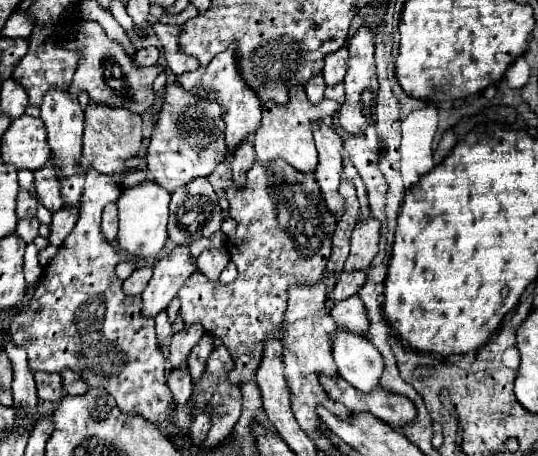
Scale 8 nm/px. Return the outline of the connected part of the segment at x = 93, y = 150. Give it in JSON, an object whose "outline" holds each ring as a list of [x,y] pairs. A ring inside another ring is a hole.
{"outline":[[[90,101],[86,107],[86,121],[84,121],[84,147],[80,165],[84,169],[96,169],[98,173],[112,175],[122,169],[124,161],[136,157],[140,143],[142,143],[142,119],[136,113],[128,113],[128,109],[108,107]]]}

